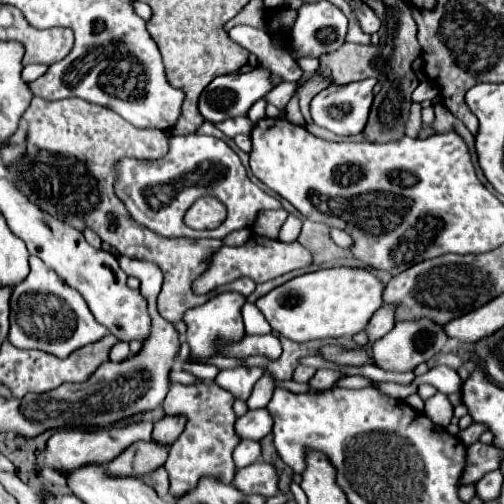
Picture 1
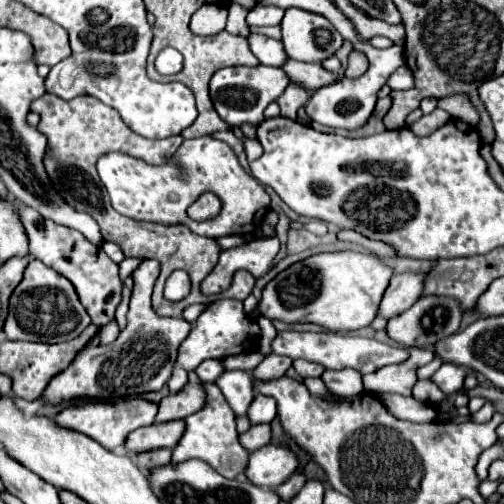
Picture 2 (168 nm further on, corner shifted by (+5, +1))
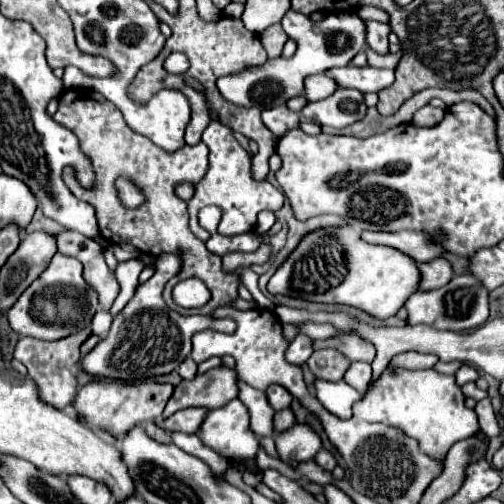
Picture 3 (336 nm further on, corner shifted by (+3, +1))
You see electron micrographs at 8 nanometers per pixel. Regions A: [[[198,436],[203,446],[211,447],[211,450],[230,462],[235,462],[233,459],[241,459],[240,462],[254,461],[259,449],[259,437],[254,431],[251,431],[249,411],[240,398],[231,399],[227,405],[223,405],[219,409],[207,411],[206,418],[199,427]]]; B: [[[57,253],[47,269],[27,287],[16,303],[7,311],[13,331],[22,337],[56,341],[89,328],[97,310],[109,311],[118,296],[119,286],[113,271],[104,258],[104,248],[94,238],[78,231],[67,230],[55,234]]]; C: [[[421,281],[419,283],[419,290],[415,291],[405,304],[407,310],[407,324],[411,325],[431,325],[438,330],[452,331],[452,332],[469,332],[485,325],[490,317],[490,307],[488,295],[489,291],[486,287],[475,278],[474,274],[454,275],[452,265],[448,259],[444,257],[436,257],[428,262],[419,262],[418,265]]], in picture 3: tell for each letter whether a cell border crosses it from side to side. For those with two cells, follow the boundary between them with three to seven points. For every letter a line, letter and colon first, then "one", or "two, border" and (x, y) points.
A: one
B: two, border (57, 252), (74, 256), (81, 263), (83, 277), (98, 296), (100, 308)
C: two, border (454, 275), (442, 286), (429, 290), (419, 290)

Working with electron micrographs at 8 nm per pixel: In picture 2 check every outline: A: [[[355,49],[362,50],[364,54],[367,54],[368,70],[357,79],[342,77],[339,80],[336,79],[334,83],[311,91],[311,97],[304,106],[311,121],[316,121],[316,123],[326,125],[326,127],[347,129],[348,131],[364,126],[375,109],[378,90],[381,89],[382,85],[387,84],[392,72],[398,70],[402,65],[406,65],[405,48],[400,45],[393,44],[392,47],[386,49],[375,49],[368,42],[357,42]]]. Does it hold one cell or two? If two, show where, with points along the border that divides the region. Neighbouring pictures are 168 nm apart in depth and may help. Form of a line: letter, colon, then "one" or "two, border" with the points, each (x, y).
A: one

